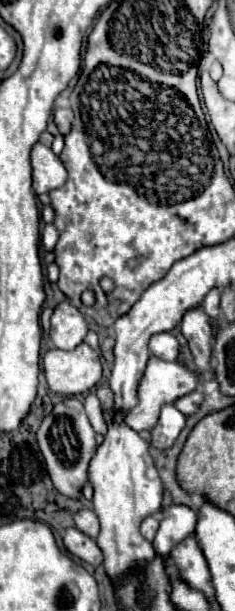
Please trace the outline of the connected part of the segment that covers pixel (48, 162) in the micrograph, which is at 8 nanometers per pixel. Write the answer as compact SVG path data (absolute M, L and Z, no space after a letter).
M37 142L31 150L31 166L33 166L33 190L35 194L47 194L67 180L67 170L63 162L53 154L51 148Z

